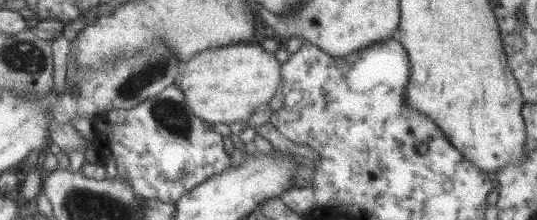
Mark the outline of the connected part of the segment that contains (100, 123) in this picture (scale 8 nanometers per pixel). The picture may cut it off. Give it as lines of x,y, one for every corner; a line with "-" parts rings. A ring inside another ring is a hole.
176,83
167,85
154,97
149,97
130,109
111,109
93,119
94,137
90,145
95,150
97,162
106,169
106,178
122,178
132,193
143,199
156,199
175,204
179,197
200,185
208,178
230,167
230,158
224,152
222,135
216,133
210,122
196,117

